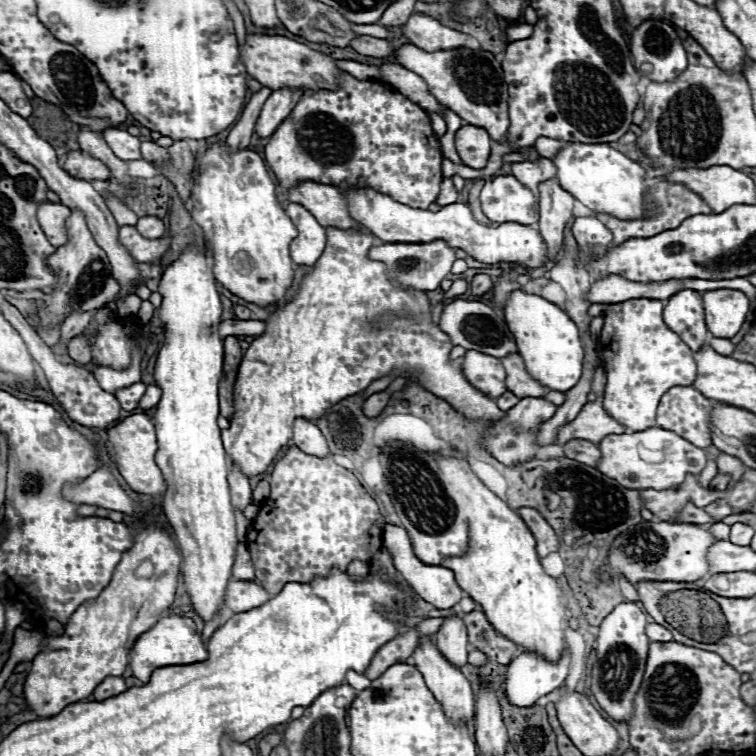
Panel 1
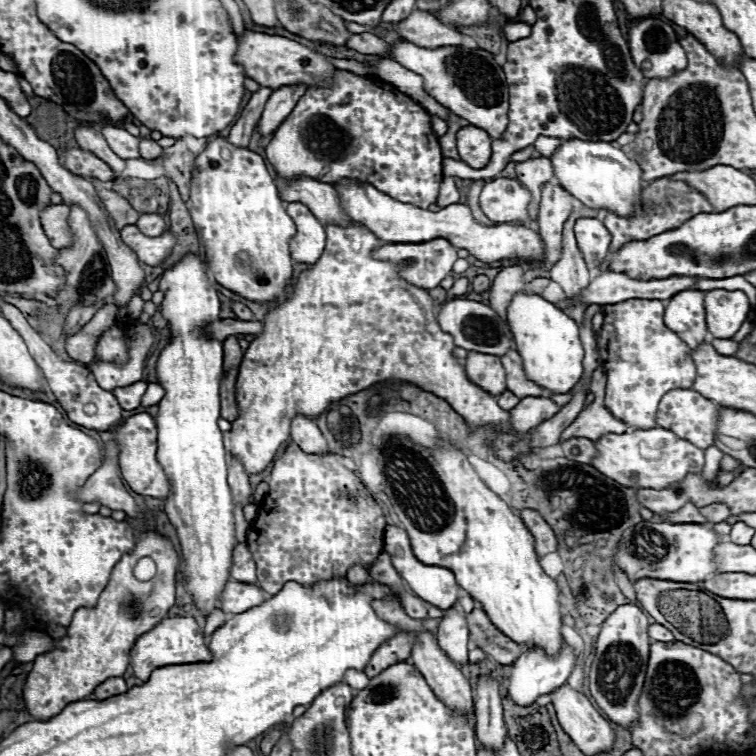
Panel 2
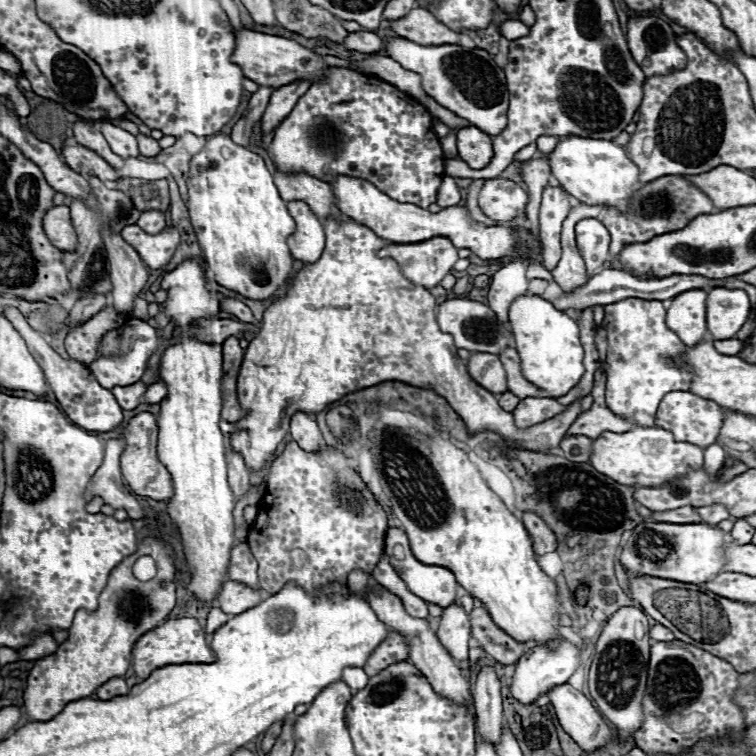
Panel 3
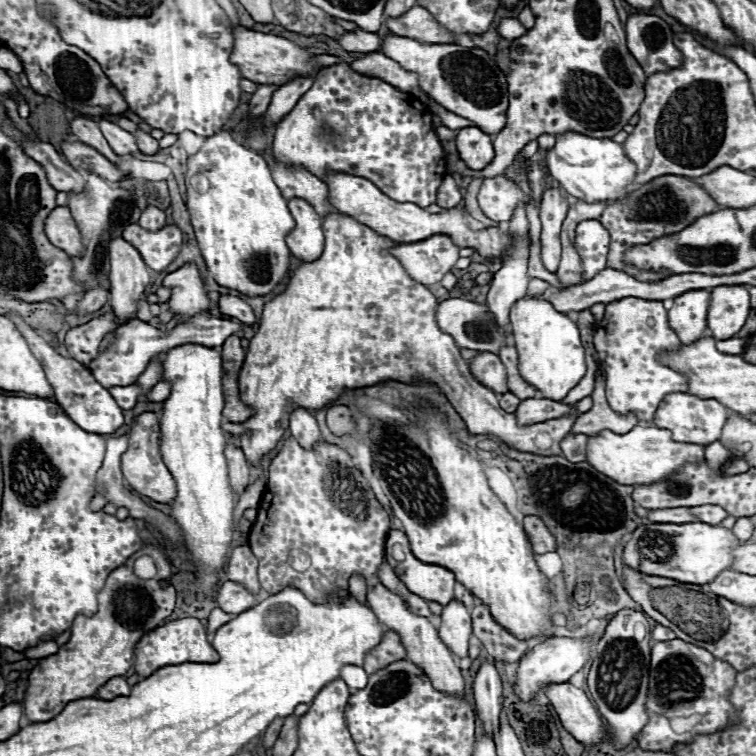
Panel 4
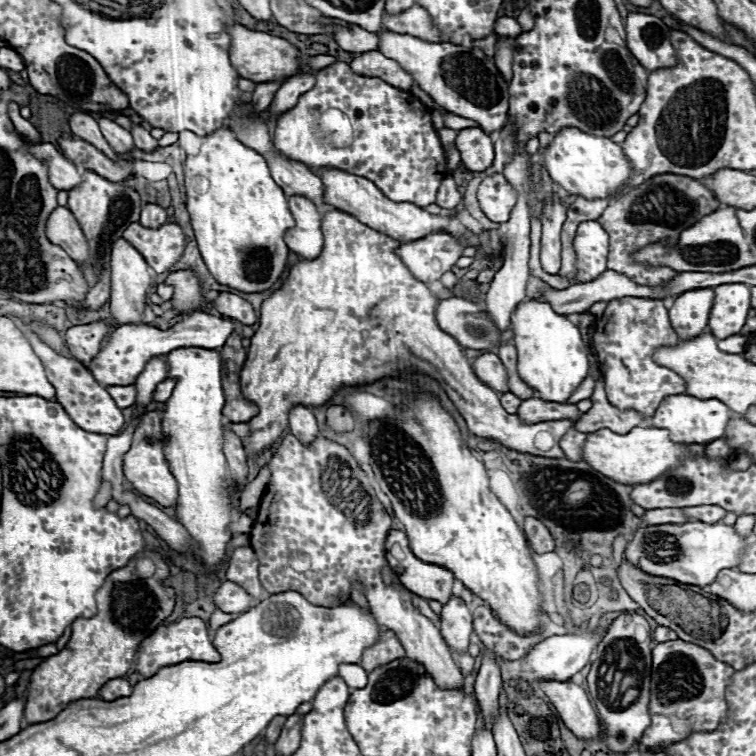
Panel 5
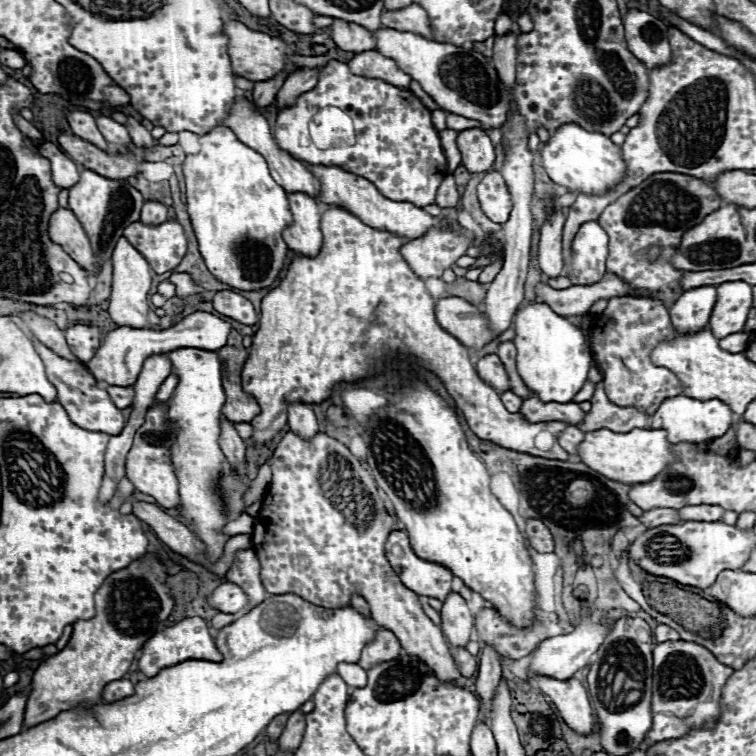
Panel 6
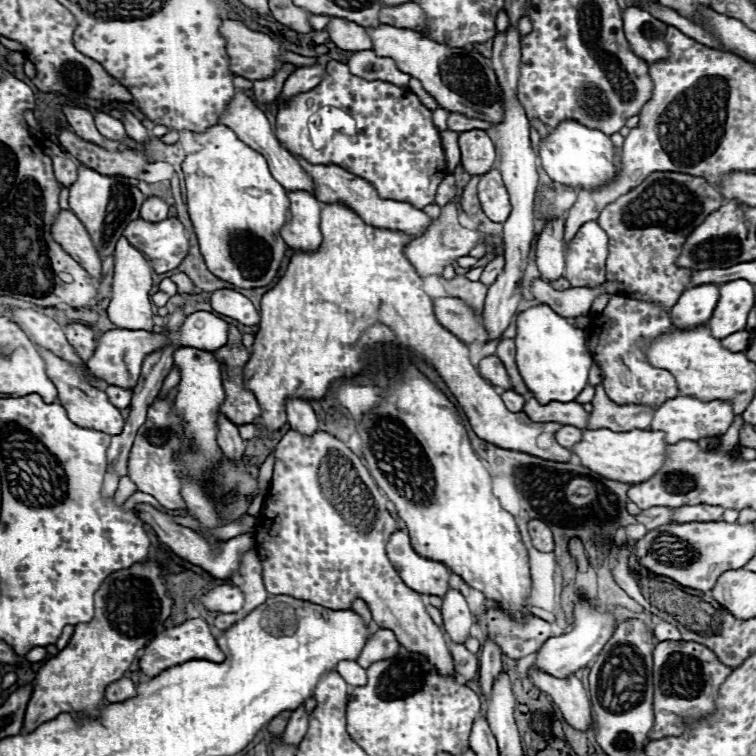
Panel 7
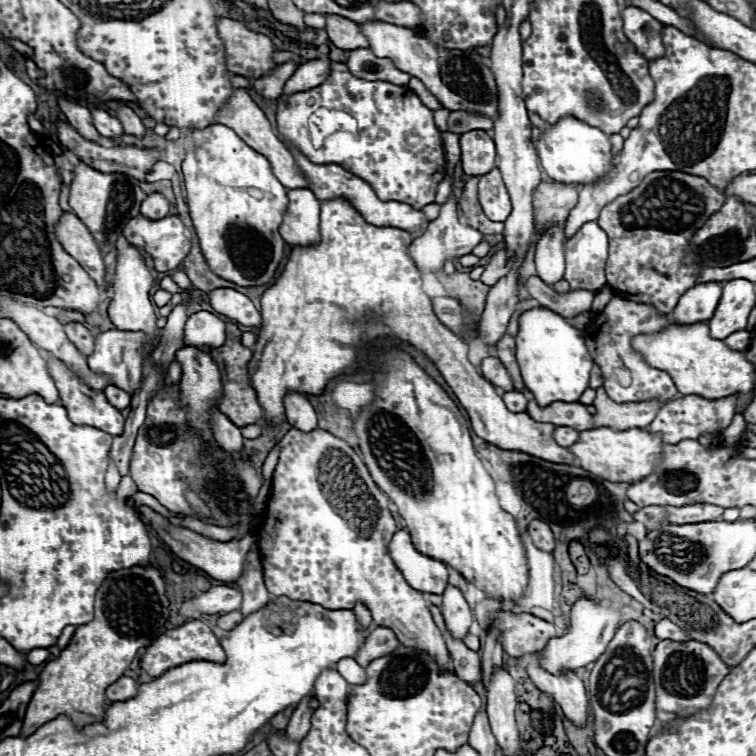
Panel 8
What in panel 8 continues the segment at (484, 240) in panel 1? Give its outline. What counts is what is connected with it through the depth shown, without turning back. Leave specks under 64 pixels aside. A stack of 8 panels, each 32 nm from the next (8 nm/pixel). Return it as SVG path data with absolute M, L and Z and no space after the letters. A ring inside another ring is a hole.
M286 142L286 146L288 146L288 150L292 152L292 156L294 156L298 168L300 168L300 172L302 172L308 180L310 180L310 176L312 176L312 192L316 194L318 200L346 198L346 200L350 200L350 202L356 206L356 210L364 216L364 220L370 222L370 224L374 224L374 226L394 226L394 228L402 228L402 230L408 230L408 232L416 232L418 226L420 226L422 222L426 222L426 216L424 216L420 210L414 210L414 208L408 206L408 204L394 202L394 200L390 200L390 202L380 200L380 198L374 194L374 190L370 188L370 184L366 184L362 178L346 172L342 166L338 166L338 164L314 164L314 162L310 162L302 152L298 152L292 144Z

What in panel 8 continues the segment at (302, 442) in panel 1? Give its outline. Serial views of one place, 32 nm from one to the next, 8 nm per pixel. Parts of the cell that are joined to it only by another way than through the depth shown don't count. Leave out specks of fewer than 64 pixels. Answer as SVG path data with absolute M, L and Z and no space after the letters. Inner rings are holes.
M288 392L284 396L284 408L286 408L288 422L294 428L302 432L312 432L316 428L316 412L304 394Z

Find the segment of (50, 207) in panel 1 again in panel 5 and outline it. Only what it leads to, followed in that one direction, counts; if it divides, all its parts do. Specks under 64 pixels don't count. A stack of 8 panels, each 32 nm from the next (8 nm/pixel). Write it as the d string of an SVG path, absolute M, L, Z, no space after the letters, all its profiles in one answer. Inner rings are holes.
M58 206L50 214L48 224L46 224L46 234L48 234L50 242L64 248L72 260L76 260L76 262L88 262L90 260L86 236L68 208Z

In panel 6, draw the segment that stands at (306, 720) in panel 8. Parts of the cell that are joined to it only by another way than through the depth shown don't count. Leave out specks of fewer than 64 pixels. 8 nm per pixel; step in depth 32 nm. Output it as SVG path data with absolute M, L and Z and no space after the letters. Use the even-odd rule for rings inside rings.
M302 710L292 712L288 722L286 722L286 728L284 728L282 736L278 738L278 746L282 750L296 750L302 742L304 730L306 730L306 714Z

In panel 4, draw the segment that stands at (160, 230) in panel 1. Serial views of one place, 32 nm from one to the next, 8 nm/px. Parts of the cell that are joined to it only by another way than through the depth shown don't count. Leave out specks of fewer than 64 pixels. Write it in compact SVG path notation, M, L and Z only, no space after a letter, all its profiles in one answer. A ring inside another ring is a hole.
M148 206L142 210L138 224L142 224L142 228L146 228L146 230L156 232L166 224L166 214L164 214L164 210L160 210L156 206Z

